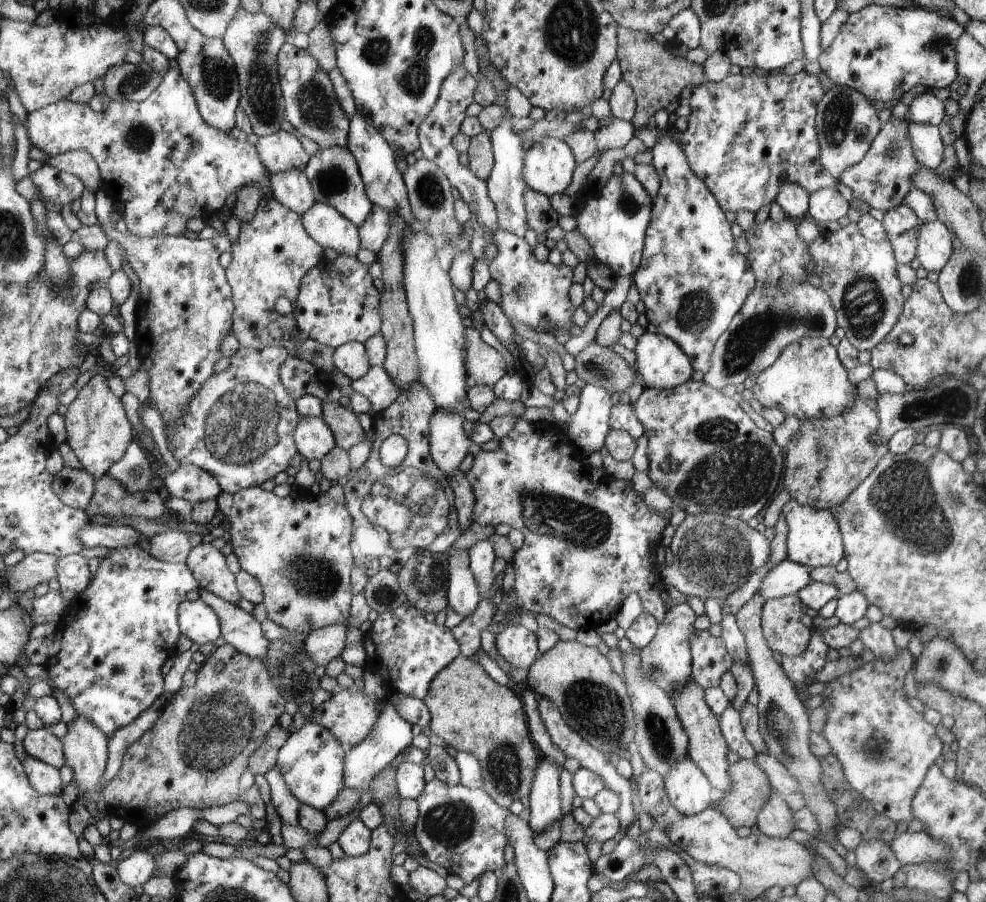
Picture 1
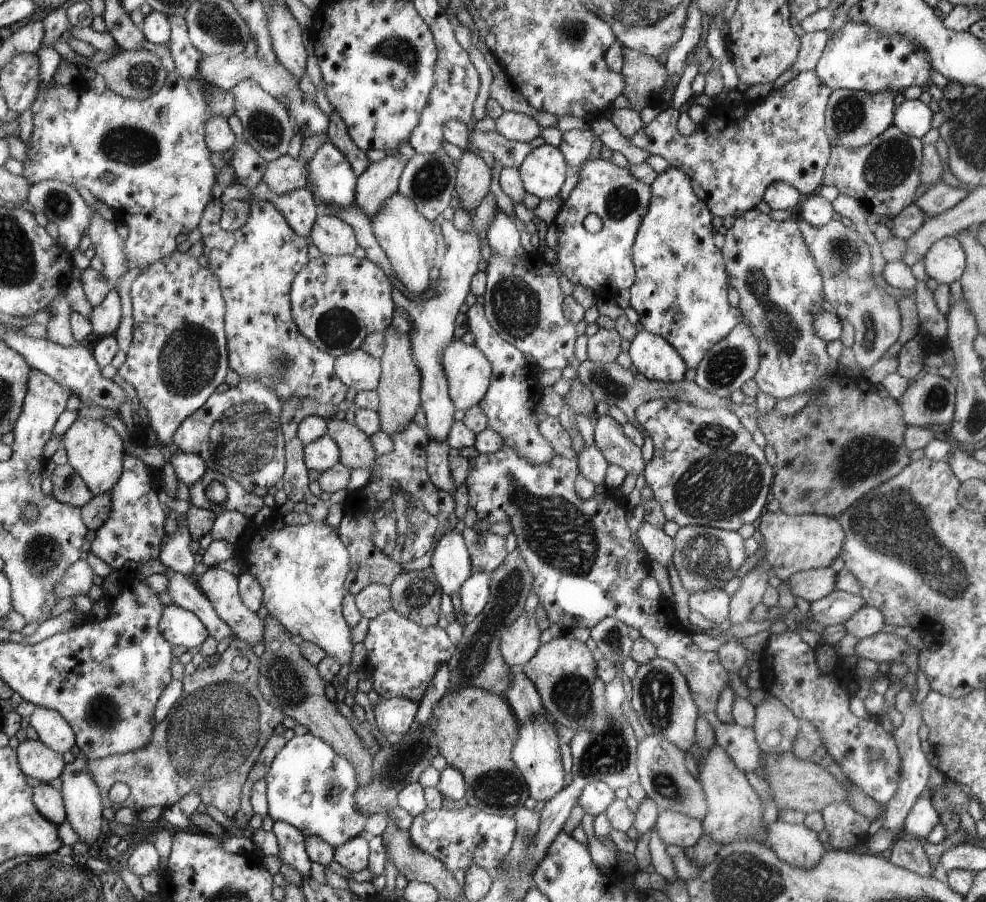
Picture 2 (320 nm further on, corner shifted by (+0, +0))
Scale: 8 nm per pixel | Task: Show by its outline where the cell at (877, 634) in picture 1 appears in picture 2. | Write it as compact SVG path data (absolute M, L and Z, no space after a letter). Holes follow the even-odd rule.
M902 688L898 691L895 698L895 708L902 713L903 723L900 727L895 728L891 734L894 737L896 746L899 750L901 765L899 774L899 783L894 796L886 803L887 811L884 814L885 820L882 828L892 830L894 836L899 836L903 833L903 824L907 814L912 812L912 808L920 803L920 792L926 789L928 777L930 776L931 765L926 758L926 754L921 747L918 728L923 724L921 719L921 708L916 706L915 696L908 691L908 688Z

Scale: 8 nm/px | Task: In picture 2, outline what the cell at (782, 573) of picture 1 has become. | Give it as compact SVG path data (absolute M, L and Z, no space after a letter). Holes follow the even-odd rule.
M828 567L825 569L810 569L790 575L785 581L794 596L804 600L817 601L836 590L837 572Z

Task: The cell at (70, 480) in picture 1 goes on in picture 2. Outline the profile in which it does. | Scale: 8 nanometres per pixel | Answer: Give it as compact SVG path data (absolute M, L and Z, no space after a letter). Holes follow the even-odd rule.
M67 462L56 466L51 480L53 482L52 495L61 503L82 508L93 497L82 477Z

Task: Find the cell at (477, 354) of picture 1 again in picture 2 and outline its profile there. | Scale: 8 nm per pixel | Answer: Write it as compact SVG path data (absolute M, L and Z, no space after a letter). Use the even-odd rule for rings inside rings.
M454 340L443 354L443 366L450 384L450 395L458 410L478 405L488 390L492 367L474 345Z

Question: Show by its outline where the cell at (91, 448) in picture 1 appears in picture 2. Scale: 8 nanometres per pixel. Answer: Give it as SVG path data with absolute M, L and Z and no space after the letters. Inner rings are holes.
M78 417L61 442L67 452L67 463L82 477L93 496L110 493L123 474L122 458L127 455L116 430L101 420Z

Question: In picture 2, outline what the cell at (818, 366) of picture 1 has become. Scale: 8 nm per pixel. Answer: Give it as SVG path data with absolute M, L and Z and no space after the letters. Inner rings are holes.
M753 208L736 218L727 229L721 253L728 284L739 294L738 308L743 322L749 325L759 344L761 359L753 376L759 390L771 394L776 400L802 393L814 396L830 384L834 362L826 351L827 342L815 333L813 327L816 318L826 312L822 307L825 300L823 278L798 228L797 217L775 221L770 215Z

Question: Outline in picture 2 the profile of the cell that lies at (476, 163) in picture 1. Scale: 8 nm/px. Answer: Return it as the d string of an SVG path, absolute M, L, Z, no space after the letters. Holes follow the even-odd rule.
M463 151L458 162L458 177L455 193L464 210L475 211L490 192L492 170L474 151Z

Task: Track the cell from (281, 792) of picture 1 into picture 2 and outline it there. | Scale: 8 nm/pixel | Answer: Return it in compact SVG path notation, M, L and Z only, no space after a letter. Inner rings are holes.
M282 821L273 824L272 832L279 846L278 858L299 872L304 879L310 879L311 860L305 849L305 834Z

